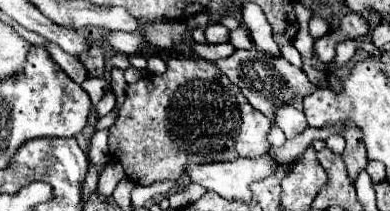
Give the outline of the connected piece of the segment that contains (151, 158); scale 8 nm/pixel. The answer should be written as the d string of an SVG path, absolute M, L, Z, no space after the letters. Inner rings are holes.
M172 58L168 70L162 76L146 76L126 88L126 102L118 112L116 124L110 128L108 146L110 154L124 166L126 178L150 186L154 182L172 180L176 182L186 164L196 162L226 162L234 158L258 158L270 150L268 132L274 126L262 112L254 110L242 96L236 84L232 84L210 60L204 58Z

